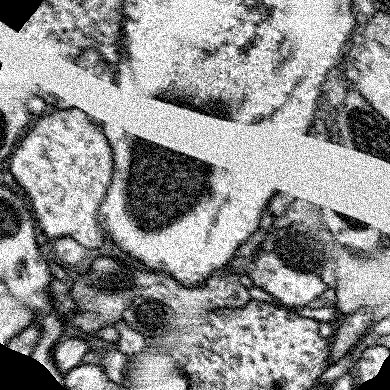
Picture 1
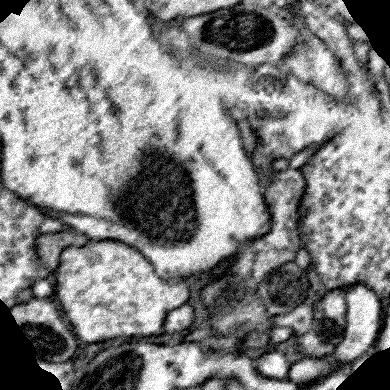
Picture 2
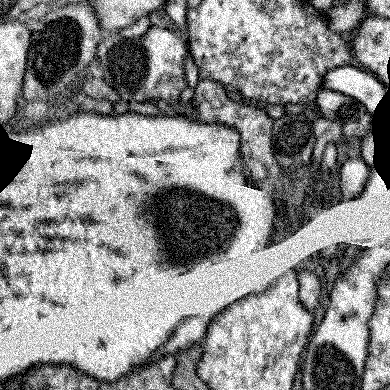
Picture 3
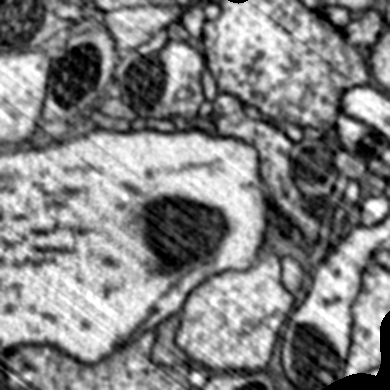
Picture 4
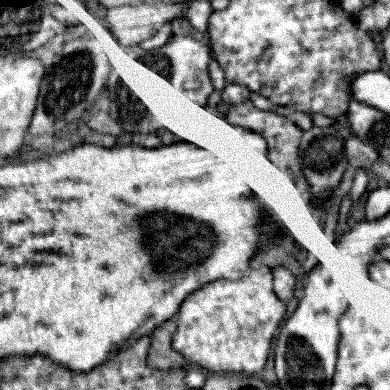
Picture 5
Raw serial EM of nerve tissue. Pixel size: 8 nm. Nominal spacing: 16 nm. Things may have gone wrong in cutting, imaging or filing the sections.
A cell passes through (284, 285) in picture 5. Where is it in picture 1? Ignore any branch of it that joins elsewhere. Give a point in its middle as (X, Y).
(69, 252)

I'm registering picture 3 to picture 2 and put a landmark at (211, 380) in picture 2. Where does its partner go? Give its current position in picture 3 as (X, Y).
(376, 286)

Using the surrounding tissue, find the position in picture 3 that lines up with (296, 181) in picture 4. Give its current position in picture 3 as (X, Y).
(276, 157)

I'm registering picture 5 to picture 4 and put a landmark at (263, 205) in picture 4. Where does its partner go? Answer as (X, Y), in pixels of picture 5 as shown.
(252, 217)

